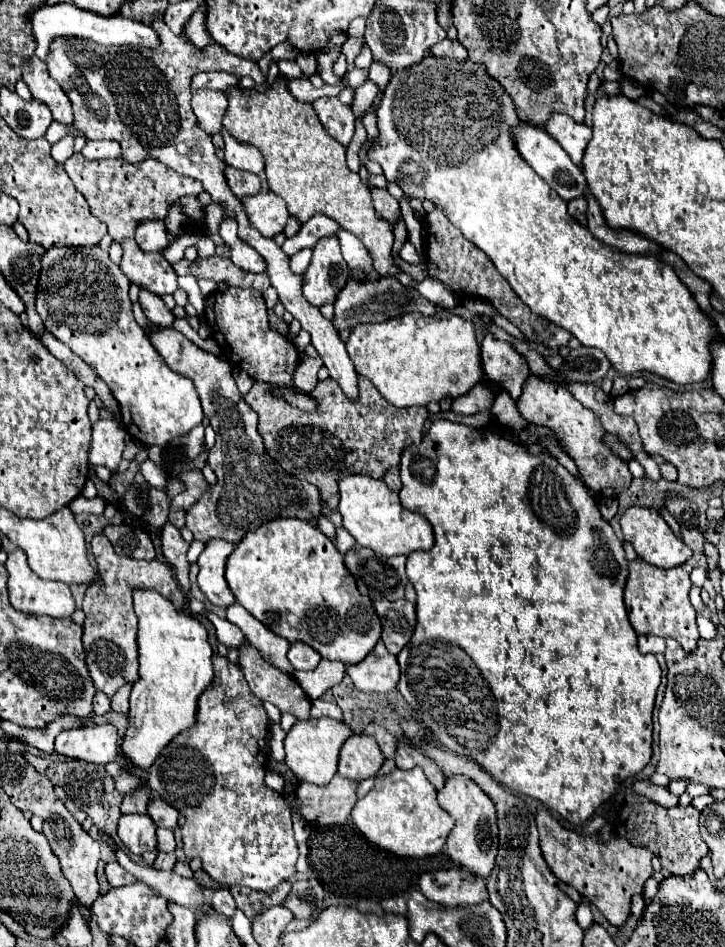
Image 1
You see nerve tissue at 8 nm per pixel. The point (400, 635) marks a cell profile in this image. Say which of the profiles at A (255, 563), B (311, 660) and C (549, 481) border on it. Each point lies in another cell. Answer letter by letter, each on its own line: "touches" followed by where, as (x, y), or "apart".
A: touches (379, 619)
B: apart
C: touches (413, 631)

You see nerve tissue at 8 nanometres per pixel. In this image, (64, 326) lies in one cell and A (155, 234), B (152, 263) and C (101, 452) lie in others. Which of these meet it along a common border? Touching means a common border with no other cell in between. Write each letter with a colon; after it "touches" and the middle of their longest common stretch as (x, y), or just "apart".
A: apart
B: touches (125, 274)
C: touches (123, 426)

